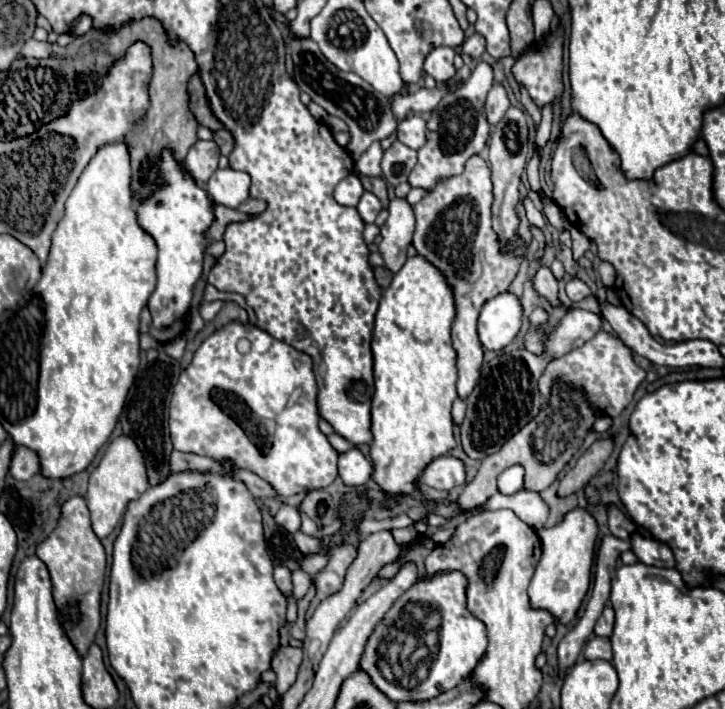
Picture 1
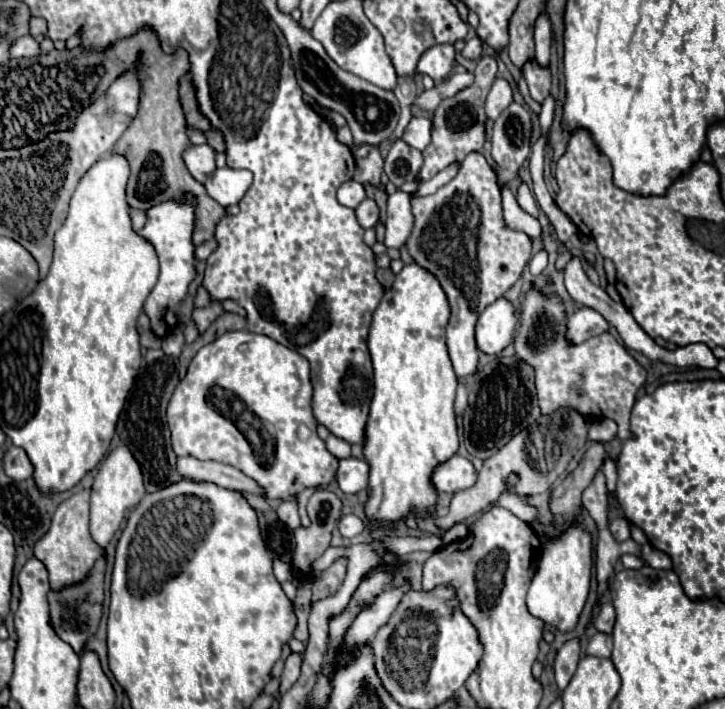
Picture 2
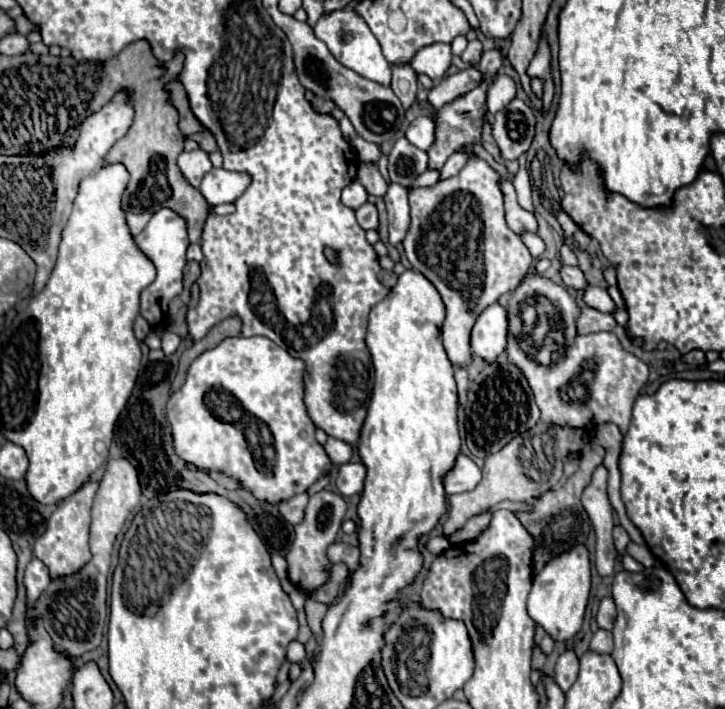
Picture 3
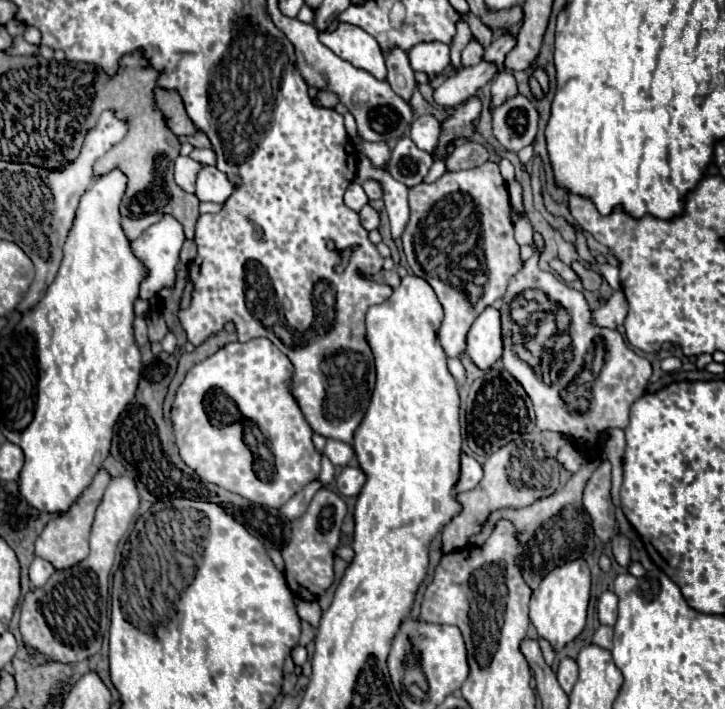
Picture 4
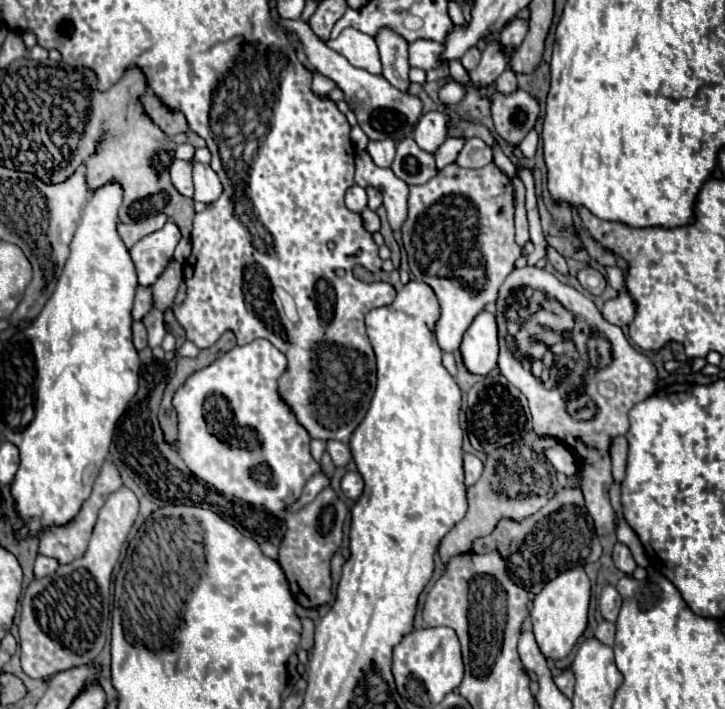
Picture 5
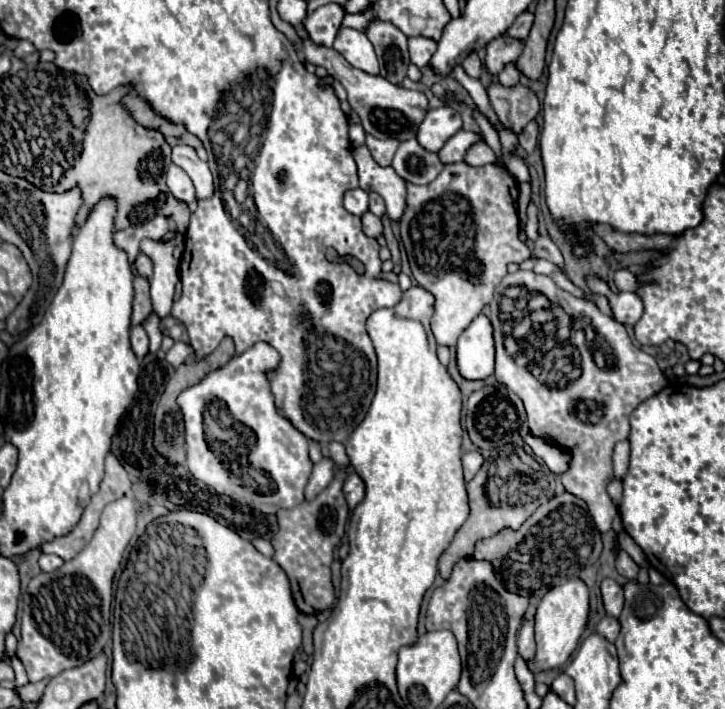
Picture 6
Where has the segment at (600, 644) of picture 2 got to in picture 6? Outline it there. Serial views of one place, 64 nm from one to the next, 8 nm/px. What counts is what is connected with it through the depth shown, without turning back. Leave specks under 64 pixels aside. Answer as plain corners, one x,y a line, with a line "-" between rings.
604,616
604,618
598,622
596,632
602,634
604,638
608,638
610,642
614,642
616,636
620,634
620,620
618,620
618,618
612,618
612,616

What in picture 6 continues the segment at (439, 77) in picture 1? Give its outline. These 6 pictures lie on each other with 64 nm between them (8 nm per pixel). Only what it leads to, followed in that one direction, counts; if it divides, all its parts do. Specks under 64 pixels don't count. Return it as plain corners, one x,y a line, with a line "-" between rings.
412,36
408,44
410,44
410,62
416,64
418,68
428,66
428,60
432,58
432,52
436,50
436,42
426,36

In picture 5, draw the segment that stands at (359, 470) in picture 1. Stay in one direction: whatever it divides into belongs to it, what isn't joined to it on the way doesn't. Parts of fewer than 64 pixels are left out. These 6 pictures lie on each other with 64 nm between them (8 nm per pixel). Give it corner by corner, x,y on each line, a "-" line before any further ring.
346,472
342,478
342,494
356,502
364,492
364,480
358,472

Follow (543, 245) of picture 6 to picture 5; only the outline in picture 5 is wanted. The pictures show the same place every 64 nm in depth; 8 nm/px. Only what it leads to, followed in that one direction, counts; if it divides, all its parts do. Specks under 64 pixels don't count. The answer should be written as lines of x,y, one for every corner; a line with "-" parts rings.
546,246
546,258
548,258
548,262
558,270
558,272
562,272
562,274
568,274
568,266
566,266
566,260
564,260
564,256
562,254
558,254
552,246

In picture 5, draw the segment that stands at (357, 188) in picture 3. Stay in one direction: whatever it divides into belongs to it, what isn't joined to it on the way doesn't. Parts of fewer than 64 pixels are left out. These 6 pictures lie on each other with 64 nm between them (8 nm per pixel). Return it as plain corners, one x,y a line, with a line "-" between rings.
352,186
348,192
346,192
346,208
360,214
364,208
368,206
368,196
366,196
366,190
360,188
360,186

